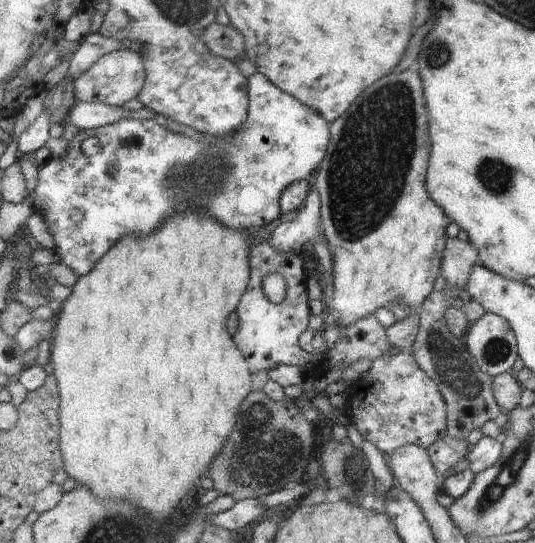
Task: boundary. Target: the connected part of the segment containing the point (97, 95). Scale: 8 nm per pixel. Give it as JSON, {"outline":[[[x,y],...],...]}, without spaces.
{"outline":[[[131,50],[116,51],[100,58],[80,80],[75,80],[75,96],[79,101],[104,103],[120,108],[139,98],[147,81],[145,60],[139,52]]]}

